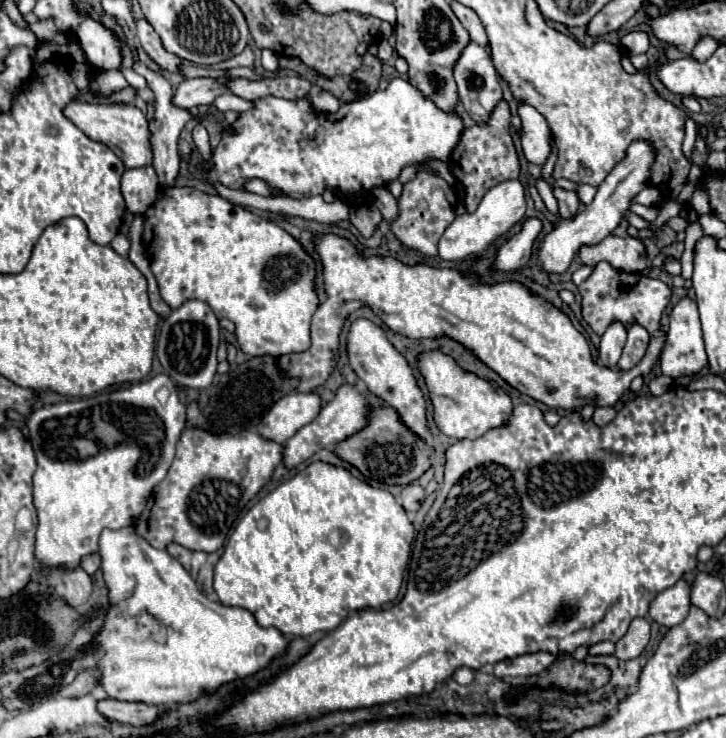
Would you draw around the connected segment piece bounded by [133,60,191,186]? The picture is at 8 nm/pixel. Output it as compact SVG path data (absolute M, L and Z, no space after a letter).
M139 60L133 62L133 70L141 76L145 76L147 84L151 86L151 90L155 92L155 116L153 120L149 122L149 132L151 132L151 150L153 150L153 168L157 170L159 174L159 182L163 186L171 186L177 172L179 172L179 152L177 152L177 138L179 138L179 132L183 130L183 126L187 124L187 120L191 120L191 114L187 110L181 110L181 108L175 108L171 104L171 96L173 96L173 90L171 90L171 84L165 80L165 76L161 74L155 74L151 72L147 66L143 66Z

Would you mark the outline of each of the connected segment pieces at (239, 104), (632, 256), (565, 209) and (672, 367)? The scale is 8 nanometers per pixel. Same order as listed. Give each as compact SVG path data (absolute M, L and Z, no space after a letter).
M231 92L217 96L213 104L215 104L215 106L217 106L219 110L221 110L221 112L227 112L227 110L235 110L235 112L245 112L245 110L249 110L249 108L253 106L253 104L249 104L247 100L239 98L239 96L231 94Z
M611 234L597 246L583 246L579 250L579 256L587 266L595 266L601 260L605 260L613 268L623 272L641 272L647 268L645 246L639 238L631 238L631 236L619 238Z
M553 188L553 194L559 202L559 214L565 218L565 214L571 214L571 210L579 208L579 196L575 192L569 192L565 188Z
M681 298L681 300L675 304L675 308L673 308L673 312L671 312L671 316L669 316L669 320L671 320L671 322L669 322L669 332L667 332L667 342L665 342L665 348L663 348L661 358L659 358L661 372L663 372L665 376L669 376L669 378L681 378L681 376L699 372L701 368L707 365L708 361L699 311L695 300L691 300L691 298Z

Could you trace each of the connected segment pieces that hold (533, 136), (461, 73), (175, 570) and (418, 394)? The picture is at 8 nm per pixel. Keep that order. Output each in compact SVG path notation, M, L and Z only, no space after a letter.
M527 102L519 104L519 116L521 116L521 146L523 154L531 164L541 166L551 150L551 132L545 122L545 118Z
M469 42L457 60L453 74L467 114L475 122L487 122L497 102L503 100L499 76L491 64L489 54L479 44Z
M133 526L121 528L121 530L103 530L101 538L99 538L99 556L103 560L103 564L101 564L103 578L105 578L105 584L109 588L109 610L105 614L101 630L95 634L95 638L91 642L81 644L79 652L83 652L85 656L93 656L95 658L93 670L95 670L95 676L97 676L97 684L107 692L109 698L127 700L127 702L145 702L145 704L155 704L155 706L175 704L175 702L189 702L189 700L195 700L197 696L201 696L205 690L211 692L211 690L215 690L217 686L221 686L225 682L231 682L231 680L255 674L259 668L265 668L275 656L281 656L285 652L287 642L285 642L285 636L277 628L263 628L263 626L259 626L255 616L249 610L227 608L227 606L223 606L219 602L207 600L207 596L197 588L197 584L191 578L191 574L173 556L169 556L169 552L165 552L165 550L153 548L145 538L135 534Z
M365 318L355 320L349 330L347 354L349 354L349 362L351 362L353 370L367 384L369 392L379 396L387 406L393 406L397 410L401 422L405 422L405 426L409 426L409 430L413 430L413 434L417 434L421 440L425 440L427 400L417 384L417 378L415 378L413 368L409 366L407 358L395 350L395 346L387 340L385 332L371 320L365 320Z

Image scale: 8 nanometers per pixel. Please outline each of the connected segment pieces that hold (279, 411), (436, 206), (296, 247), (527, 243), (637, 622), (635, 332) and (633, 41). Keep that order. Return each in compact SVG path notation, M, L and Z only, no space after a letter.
M315 392L309 394L287 394L281 400L277 400L269 414L263 416L263 420L257 426L257 432L277 444L287 442L301 426L309 424L321 410L321 400Z
M423 166L417 170L413 180L405 182L399 198L399 218L391 224L391 230L405 246L419 250L423 256L437 256L437 242L447 226L455 220L455 200L453 188L431 168Z
M173 186L173 188L159 188L155 202L145 210L143 214L143 246L147 252L147 258L151 262L151 270L157 278L159 284L159 292L163 296L163 300L171 306L171 310L177 310L177 306L181 306L187 300L203 300L211 306L211 310L223 318L229 318L235 324L235 338L239 348L249 354L249 356L281 356L281 354L289 354L289 352L301 352L309 348L309 324L311 318L319 306L319 296L315 290L315 260L305 252L305 248L289 234L285 232L281 226L263 220L259 216L255 216L253 212L249 212L247 208L239 206L239 204L231 204L229 200L217 196L217 194L205 194L197 188L189 188L189 186Z
M529 218L523 224L523 230L519 234L515 234L513 238L509 238L497 250L491 272L511 272L511 270L519 270L519 268L527 266L527 262L531 258L533 242L539 232L541 232L541 222L537 218Z
M635 618L627 630L627 634L615 644L615 656L619 660L633 660L637 656L641 656L641 652L645 650L647 642L651 636L651 626L645 618Z
M633 324L627 328L627 342L625 342L625 348L623 348L623 354L621 354L621 360L617 364L617 370L631 370L645 354L647 350L647 342L649 342L649 334L643 326L639 324Z
M629 32L621 38L621 46L627 54L645 54L651 48L647 32Z

